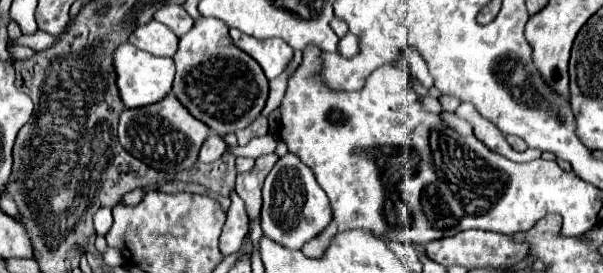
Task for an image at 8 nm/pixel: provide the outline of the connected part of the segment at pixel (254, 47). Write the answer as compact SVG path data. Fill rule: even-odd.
M230 28L230 36L240 50L250 54L262 66L268 80L276 78L288 66L288 62L292 58L292 48L280 38L258 40L236 28Z

